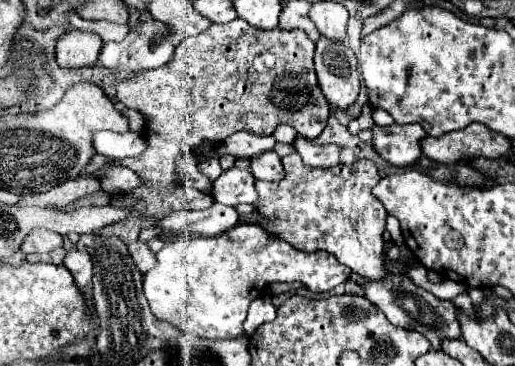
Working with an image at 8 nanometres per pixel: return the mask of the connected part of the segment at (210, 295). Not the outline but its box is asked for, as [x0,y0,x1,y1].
[143,223,351,339]

